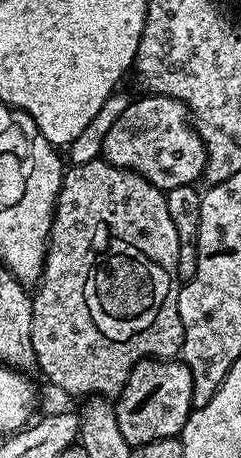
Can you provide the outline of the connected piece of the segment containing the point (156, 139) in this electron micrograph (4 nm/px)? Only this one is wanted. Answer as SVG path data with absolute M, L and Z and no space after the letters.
M142 95L110 126L102 137L101 156L121 169L131 169L146 177L157 189L167 190L194 185L203 176L206 145L194 130L190 110L185 103L171 97Z

